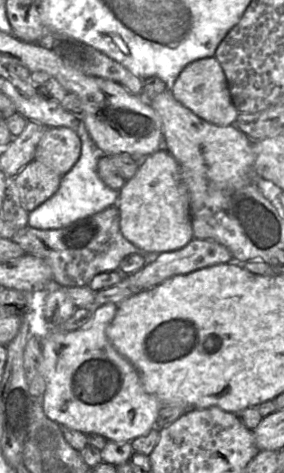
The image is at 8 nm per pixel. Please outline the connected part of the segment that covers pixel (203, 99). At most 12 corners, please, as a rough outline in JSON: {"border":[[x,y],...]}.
{"border":[[215,57],[187,65],[171,93],[198,117],[233,125],[239,114]]}

